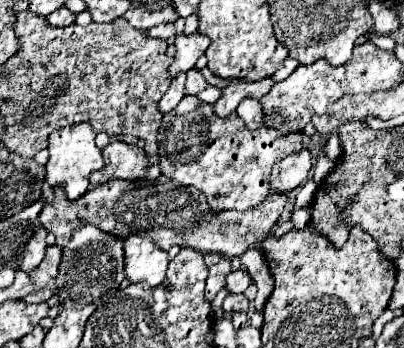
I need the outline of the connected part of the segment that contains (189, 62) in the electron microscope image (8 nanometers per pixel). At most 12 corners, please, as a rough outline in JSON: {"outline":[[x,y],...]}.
{"outline":[[200,32],[176,34],[172,78],[194,68],[210,38]]}

